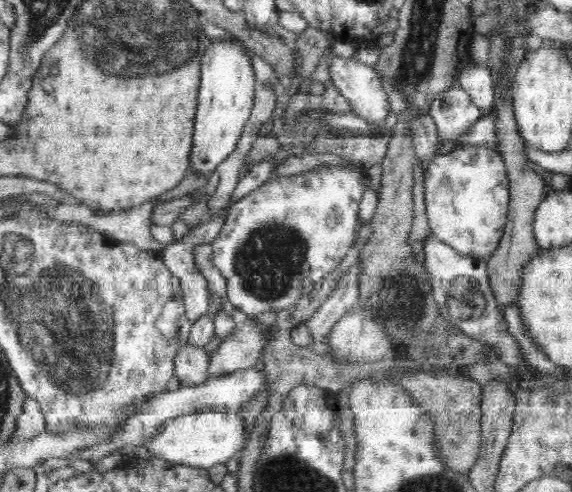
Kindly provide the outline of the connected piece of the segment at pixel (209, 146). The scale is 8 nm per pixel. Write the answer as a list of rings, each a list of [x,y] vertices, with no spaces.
[[[210,40],[205,46],[189,173],[196,170],[209,178],[215,167],[235,150],[253,108],[256,82],[252,60],[242,41]]]

